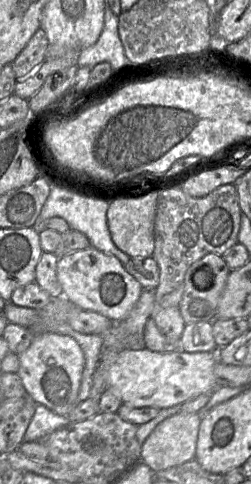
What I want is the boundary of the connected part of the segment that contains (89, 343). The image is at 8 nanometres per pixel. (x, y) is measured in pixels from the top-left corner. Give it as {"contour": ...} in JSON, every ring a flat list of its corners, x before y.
{"contour":[[68,323,56,324,54,333,71,336,83,351,85,364,78,393,79,402,83,402,89,398,93,374,103,350,102,337,96,334,79,333,73,330]]}

